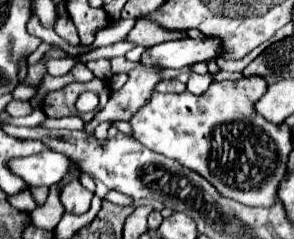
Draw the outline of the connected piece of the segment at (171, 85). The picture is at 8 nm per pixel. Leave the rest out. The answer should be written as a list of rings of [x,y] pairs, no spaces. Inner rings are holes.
[[[165,80],[165,82],[159,82],[157,84],[157,88],[155,88],[157,92],[185,92],[185,84],[183,82],[179,82],[179,80]]]

